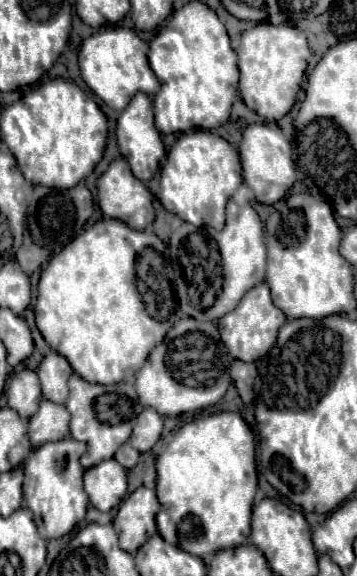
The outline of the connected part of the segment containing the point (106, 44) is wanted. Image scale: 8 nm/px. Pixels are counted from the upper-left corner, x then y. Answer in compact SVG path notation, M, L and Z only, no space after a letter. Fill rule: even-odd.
M123 26L105 28L85 38L79 50L79 68L85 84L113 110L123 110L137 92L155 96L161 86L159 78L149 70L147 44L131 28Z

